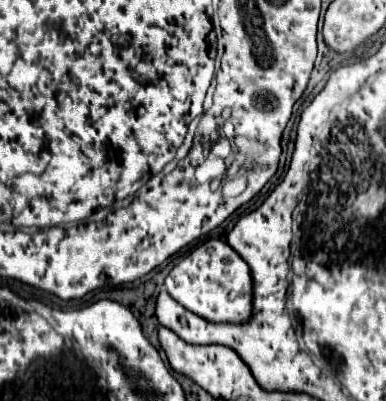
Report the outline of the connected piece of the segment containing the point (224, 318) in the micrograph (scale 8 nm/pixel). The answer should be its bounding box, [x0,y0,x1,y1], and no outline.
[166,238,252,324]

